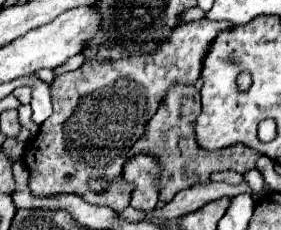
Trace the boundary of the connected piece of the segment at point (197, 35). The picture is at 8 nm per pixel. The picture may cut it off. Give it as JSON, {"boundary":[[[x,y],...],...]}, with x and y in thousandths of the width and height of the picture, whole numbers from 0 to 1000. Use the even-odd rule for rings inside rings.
{"boundary":[[[698,87],[669,104],[626,113],[598,165],[555,191],[548,226],[456,243],[427,261],[306,261],[278,304],[214,322],[185,365],[185,504],[142,548],[135,591],[100,626],[85,670],[85,713],[107,739],[107,826],[121,843],[206,843],[206,835],[256,835],[285,843],[306,878],[342,896],[391,896],[406,922],[441,913],[463,887],[473,800],[456,800],[427,774],[427,739],[441,696],[463,661],[463,635],[512,583],[512,548],[562,478],[569,443],[584,435],[591,400],[626,365],[698,365],[712,339],[719,252],[747,200],[747,183],[776,157],[783,130],[819,122],[819,96],[740,96]],[[313,783],[377,783],[384,817],[363,835],[335,835],[313,809]]]}

